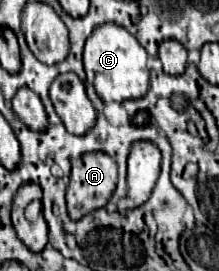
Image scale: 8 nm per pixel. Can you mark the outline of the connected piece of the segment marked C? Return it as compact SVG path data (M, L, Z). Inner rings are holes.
M107 22L97 26L85 42L83 64L87 76L93 76L93 86L103 102L123 102L131 98L143 98L149 90L147 50L129 34L123 26Z

